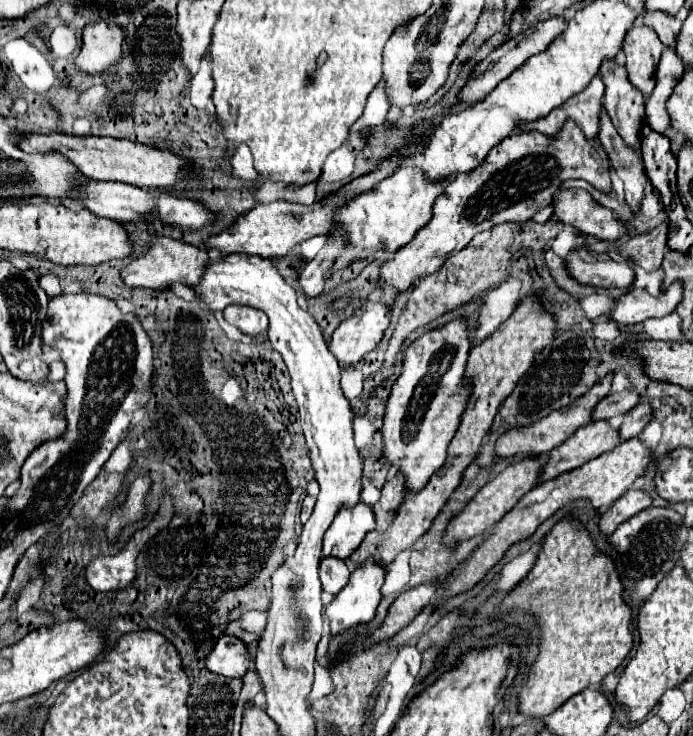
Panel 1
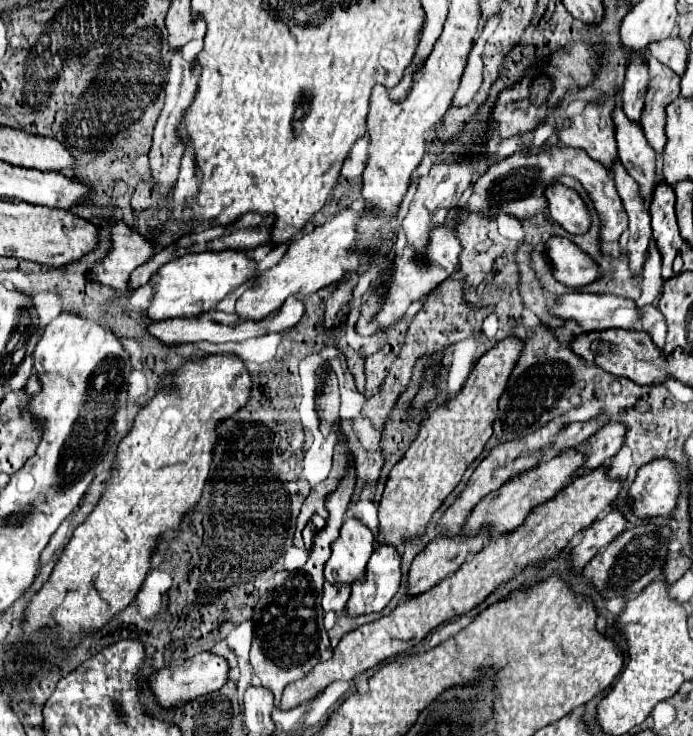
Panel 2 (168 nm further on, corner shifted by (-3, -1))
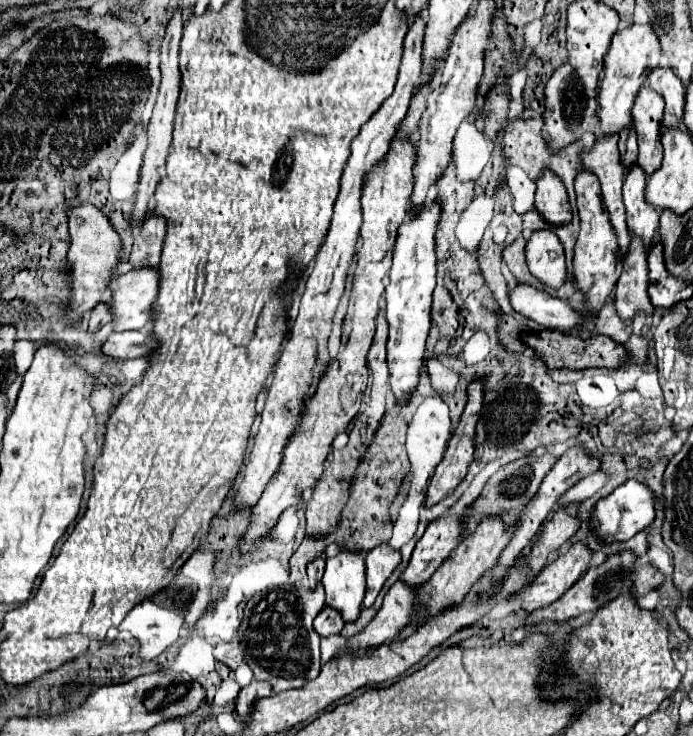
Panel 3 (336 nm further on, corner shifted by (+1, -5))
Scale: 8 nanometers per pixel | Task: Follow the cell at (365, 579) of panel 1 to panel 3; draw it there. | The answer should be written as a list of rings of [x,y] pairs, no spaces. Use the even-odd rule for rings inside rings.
[[[387,543],[371,549],[367,553],[367,593],[363,599],[363,607],[371,607],[383,587],[383,583],[389,579],[393,569],[401,563],[399,551],[391,549]]]

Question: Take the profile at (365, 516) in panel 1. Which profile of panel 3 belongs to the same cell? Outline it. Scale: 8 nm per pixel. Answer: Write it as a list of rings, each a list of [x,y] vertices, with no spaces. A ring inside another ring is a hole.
[[[341,549],[335,557],[327,559],[325,575],[323,575],[321,583],[323,583],[325,593],[327,593],[325,603],[329,607],[335,607],[337,611],[341,611],[345,621],[355,621],[359,617],[361,601],[363,601],[363,595],[365,595],[365,553]]]

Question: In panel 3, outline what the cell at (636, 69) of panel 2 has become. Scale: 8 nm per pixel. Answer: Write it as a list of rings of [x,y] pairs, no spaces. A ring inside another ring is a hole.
[[[633,129],[619,131],[619,153],[621,153],[621,163],[625,167],[631,167],[631,163],[637,161],[637,139]]]

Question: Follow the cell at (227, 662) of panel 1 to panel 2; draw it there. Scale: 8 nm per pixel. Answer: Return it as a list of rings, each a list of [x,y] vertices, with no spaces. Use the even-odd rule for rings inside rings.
[[[199,653],[199,655],[183,661],[181,665],[179,663],[169,665],[169,667],[163,667],[163,669],[151,673],[147,677],[147,683],[149,683],[149,689],[151,689],[153,697],[155,697],[155,703],[163,711],[169,711],[169,709],[185,707],[191,701],[221,689],[225,679],[227,679],[227,671],[229,671],[229,665],[227,665],[227,661],[223,657],[217,657],[213,653]]]

